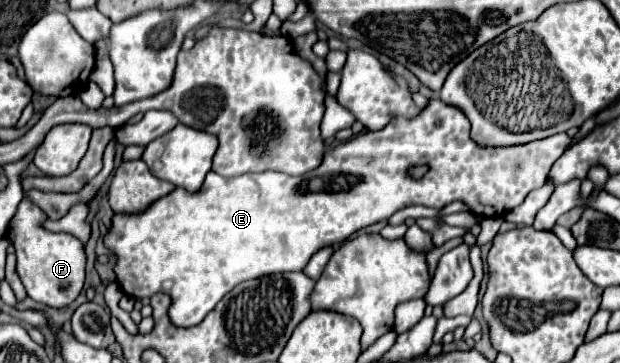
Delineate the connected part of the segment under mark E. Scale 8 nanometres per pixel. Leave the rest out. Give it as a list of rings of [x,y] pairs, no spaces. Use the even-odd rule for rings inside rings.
[[[430,99],[428,107],[412,119],[392,117],[384,129],[364,131],[350,141],[332,147],[324,153],[322,165],[310,173],[292,177],[278,171],[262,171],[222,177],[210,171],[196,193],[176,189],[150,205],[144,213],[130,217],[114,215],[112,229],[104,237],[104,243],[116,255],[114,273],[122,291],[136,299],[152,297],[154,293],[168,293],[172,297],[168,313],[170,321],[178,327],[194,327],[202,323],[214,305],[218,305],[218,301],[240,281],[272,273],[302,271],[318,249],[338,245],[352,233],[378,221],[386,221],[404,207],[424,205],[442,209],[454,201],[462,201],[476,217],[502,217],[518,207],[530,191],[546,183],[552,163],[574,143],[574,137],[560,133],[526,145],[480,147],[470,137],[470,121],[462,109],[446,103],[436,109],[434,103],[436,99]],[[422,163],[428,163],[430,171],[420,179],[410,177],[410,167]],[[498,165],[502,165],[502,181],[498,181]],[[350,175],[358,177],[354,187],[346,181]],[[314,177],[320,177],[324,187],[320,191],[302,191],[300,187]]]

